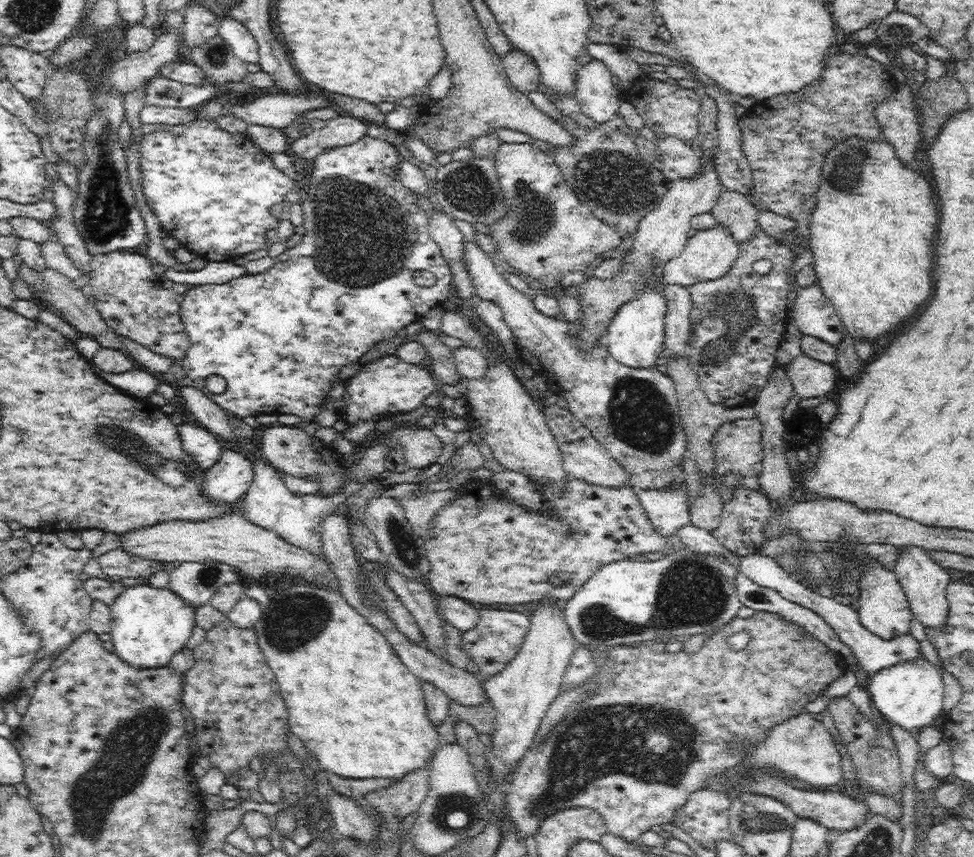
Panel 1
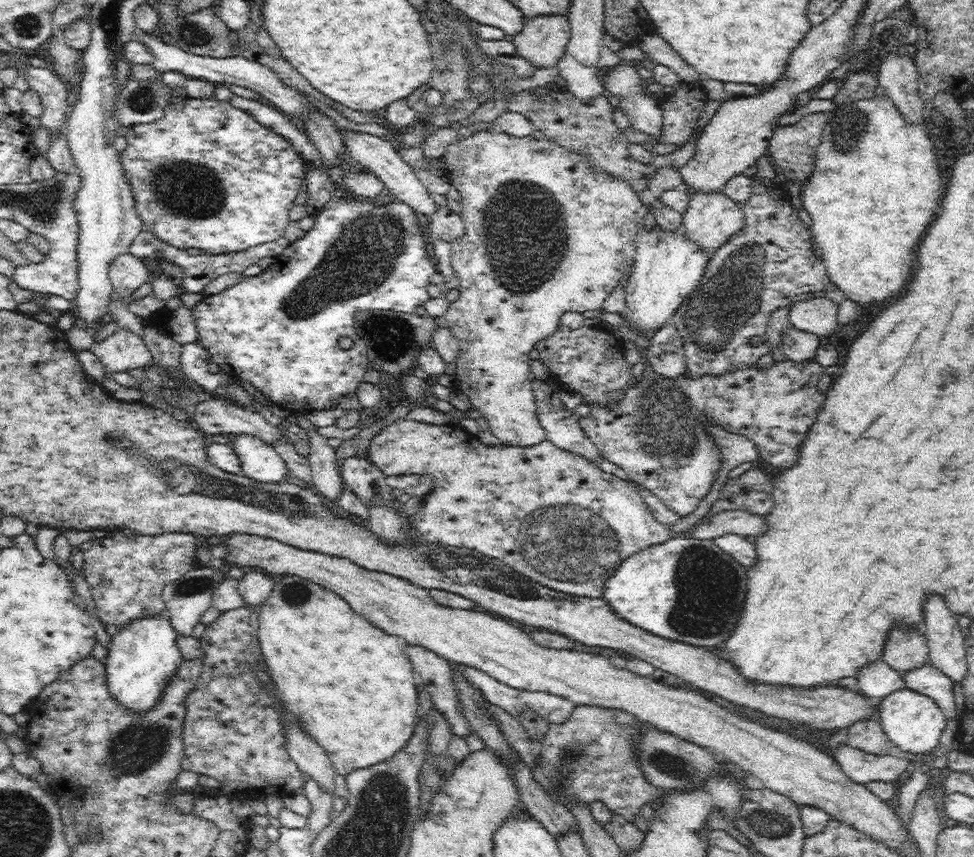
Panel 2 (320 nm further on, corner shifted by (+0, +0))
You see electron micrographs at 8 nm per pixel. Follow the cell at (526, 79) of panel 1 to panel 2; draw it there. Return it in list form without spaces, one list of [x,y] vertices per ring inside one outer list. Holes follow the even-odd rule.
[[[538,15],[524,22],[524,28],[510,36],[517,54],[526,65],[557,66],[571,37],[568,15]]]

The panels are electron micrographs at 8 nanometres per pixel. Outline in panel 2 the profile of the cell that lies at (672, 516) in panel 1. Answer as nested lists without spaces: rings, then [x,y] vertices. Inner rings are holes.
[[[784,359],[766,369],[760,369],[758,364],[746,365],[743,369],[732,369],[720,376],[707,374],[670,379],[648,371],[635,385],[625,390],[615,407],[608,409],[592,405],[590,416],[577,416],[577,419],[602,459],[622,468],[630,480],[652,491],[668,509],[684,517],[694,512],[700,501],[706,498],[716,480],[716,472],[720,470],[722,455],[706,431],[704,420],[711,420],[728,432],[749,438],[760,451],[762,460],[769,464],[790,468],[796,464],[800,445],[826,400],[826,395],[820,392],[817,385],[822,371],[816,359],[803,363]]]

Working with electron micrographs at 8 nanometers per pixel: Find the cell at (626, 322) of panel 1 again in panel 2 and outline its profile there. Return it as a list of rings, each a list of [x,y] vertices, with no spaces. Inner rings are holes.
[[[658,224],[651,230],[642,227],[636,233],[635,245],[635,261],[625,288],[626,314],[620,315],[629,322],[634,332],[638,327],[654,330],[672,320],[676,309],[696,290],[711,253],[688,239],[682,227],[668,231]]]

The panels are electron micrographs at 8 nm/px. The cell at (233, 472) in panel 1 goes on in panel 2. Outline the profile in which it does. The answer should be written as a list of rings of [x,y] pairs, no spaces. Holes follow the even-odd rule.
[[[235,435],[232,445],[240,459],[240,472],[258,482],[278,483],[289,474],[284,459],[274,447],[254,435]]]

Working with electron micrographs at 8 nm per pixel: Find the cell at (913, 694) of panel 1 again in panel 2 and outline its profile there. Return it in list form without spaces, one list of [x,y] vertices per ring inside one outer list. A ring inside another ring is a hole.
[[[910,689],[894,692],[880,701],[877,715],[892,744],[912,754],[930,754],[938,746],[947,721],[942,709],[932,698]]]

